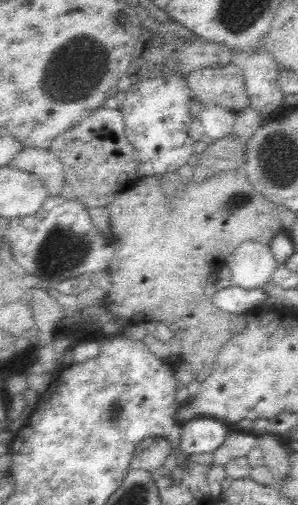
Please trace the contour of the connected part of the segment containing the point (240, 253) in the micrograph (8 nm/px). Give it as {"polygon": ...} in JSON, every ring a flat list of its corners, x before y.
{"polygon":[[256,241,243,242,228,258,231,285,245,290,265,291,279,266,270,247]]}

